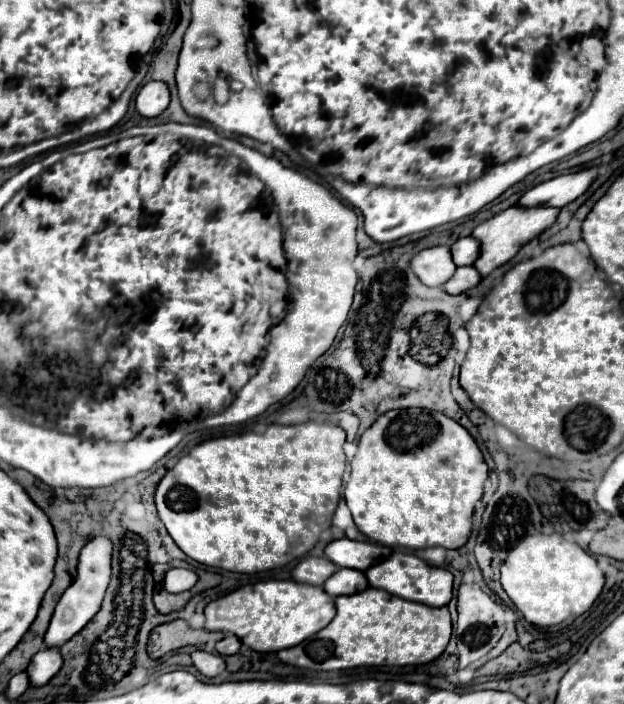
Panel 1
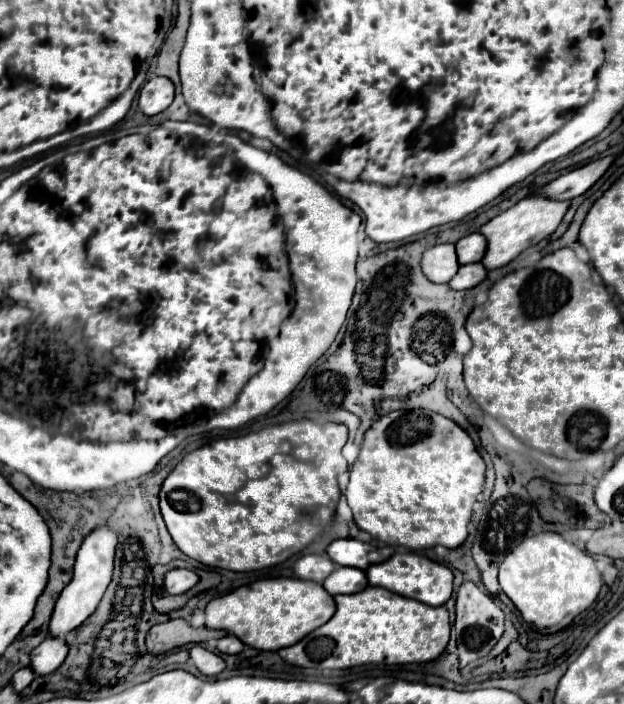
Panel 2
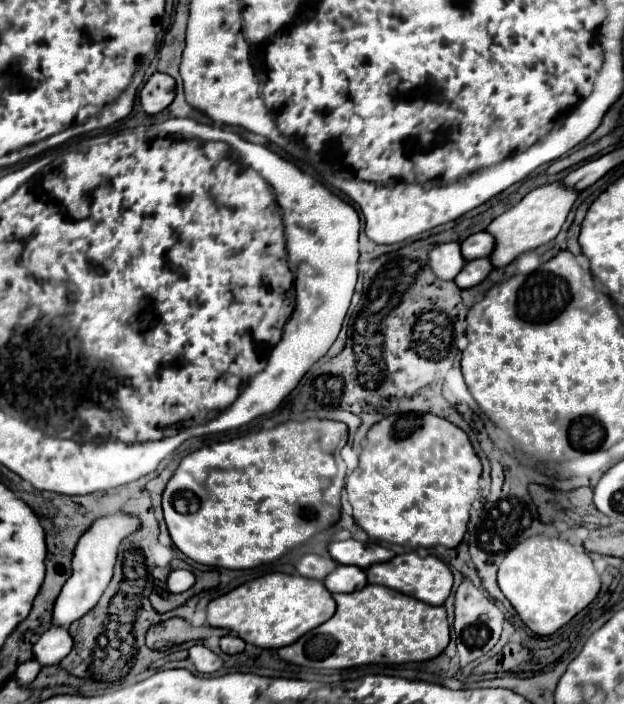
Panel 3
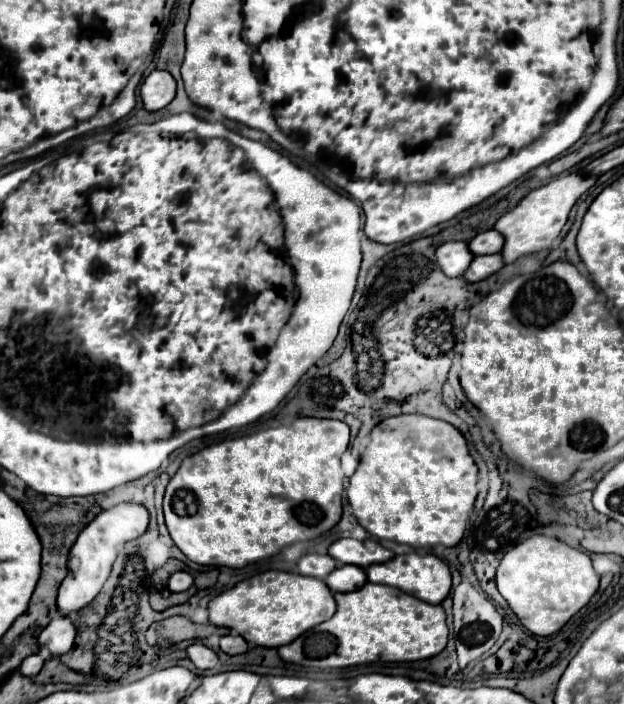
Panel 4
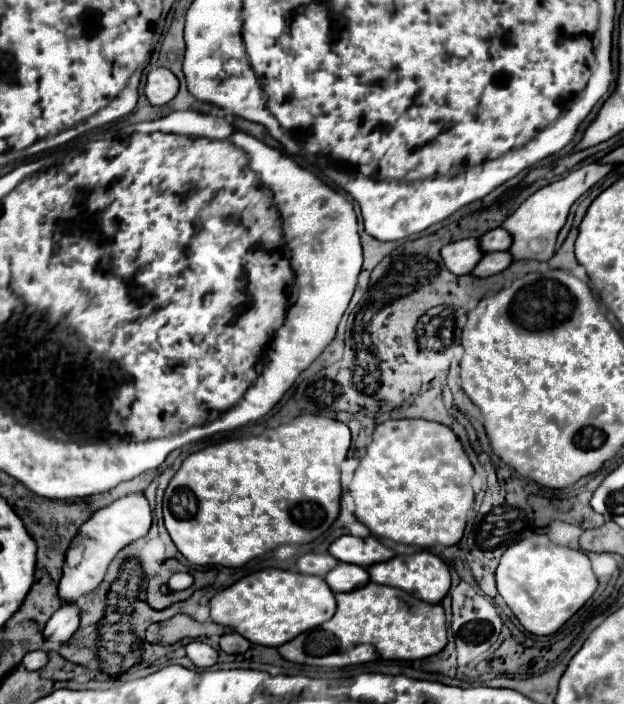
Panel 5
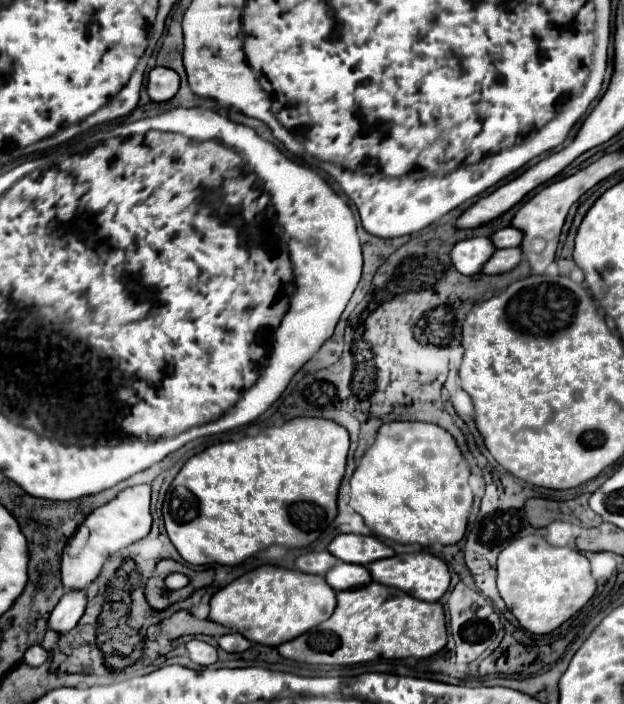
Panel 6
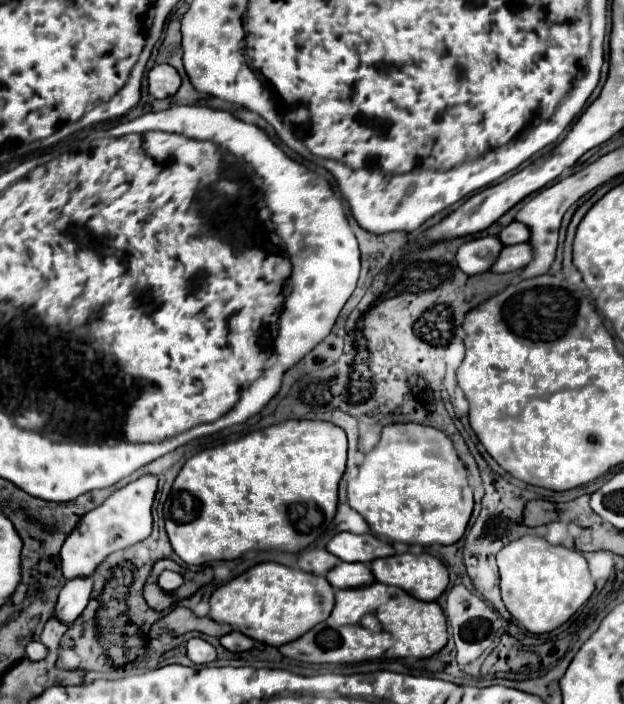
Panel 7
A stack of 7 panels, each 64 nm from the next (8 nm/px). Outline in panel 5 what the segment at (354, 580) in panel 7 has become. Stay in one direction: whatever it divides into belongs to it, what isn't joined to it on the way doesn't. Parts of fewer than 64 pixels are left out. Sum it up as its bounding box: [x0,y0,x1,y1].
[326,564,370,592]

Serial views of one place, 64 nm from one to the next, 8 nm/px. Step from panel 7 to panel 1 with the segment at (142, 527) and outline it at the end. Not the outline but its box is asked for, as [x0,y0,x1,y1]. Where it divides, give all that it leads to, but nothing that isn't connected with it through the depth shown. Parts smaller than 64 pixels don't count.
[44,536,112,648]

